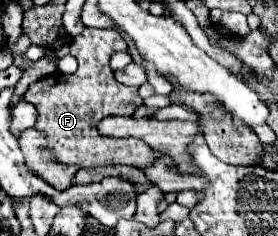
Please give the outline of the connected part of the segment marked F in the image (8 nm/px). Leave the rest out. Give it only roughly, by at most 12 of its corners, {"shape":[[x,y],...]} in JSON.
{"shape":[[115,30],[73,38],[79,68],[29,86],[35,124],[63,164],[147,168],[161,152],[99,134],[143,104],[113,78]]}

